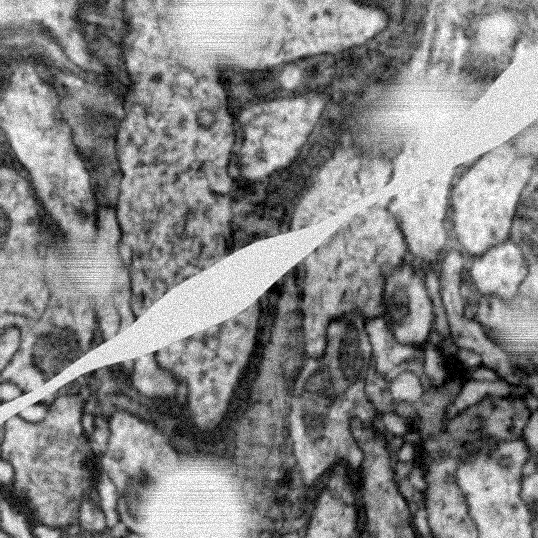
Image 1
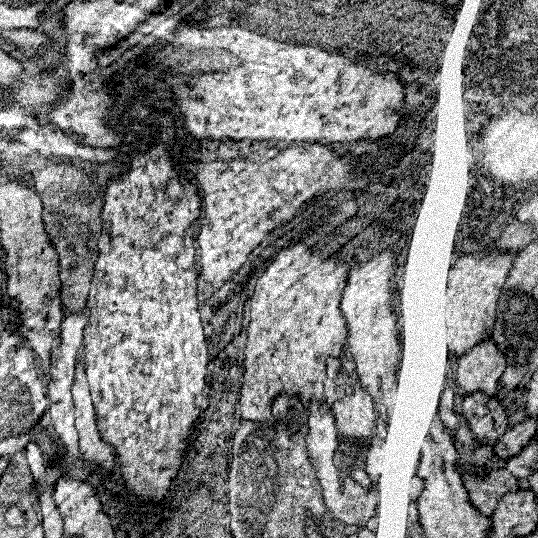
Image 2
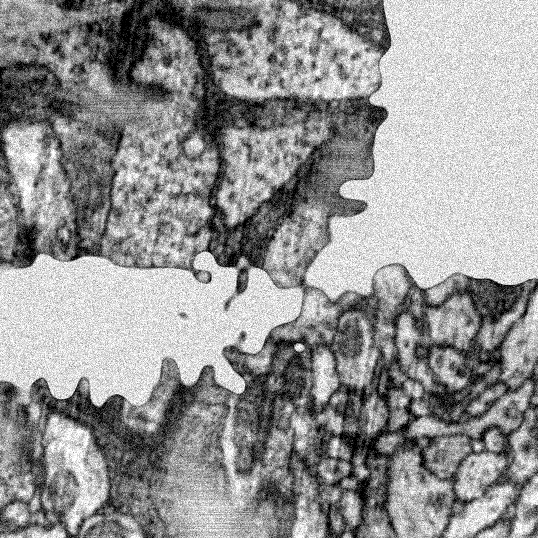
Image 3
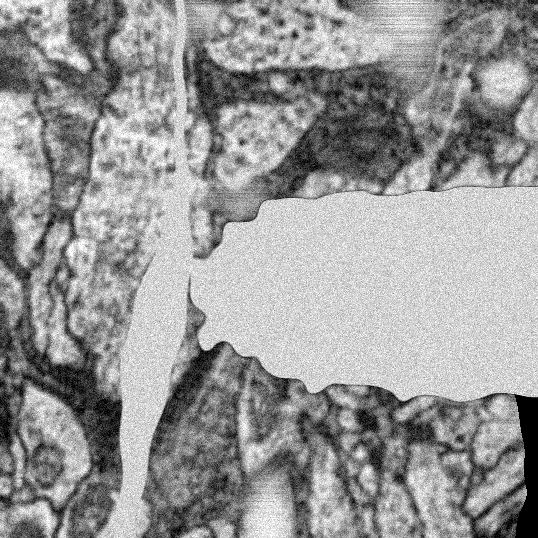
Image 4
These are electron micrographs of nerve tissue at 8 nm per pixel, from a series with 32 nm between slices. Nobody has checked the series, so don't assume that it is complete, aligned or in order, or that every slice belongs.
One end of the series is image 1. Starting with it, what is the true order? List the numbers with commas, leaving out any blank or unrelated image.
1, 4, 3, 2

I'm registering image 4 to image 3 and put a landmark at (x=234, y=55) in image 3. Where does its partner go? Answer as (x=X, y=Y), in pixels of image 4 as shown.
(x=224, y=29)

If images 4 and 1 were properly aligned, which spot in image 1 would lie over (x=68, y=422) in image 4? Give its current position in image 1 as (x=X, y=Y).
(x=159, y=458)

